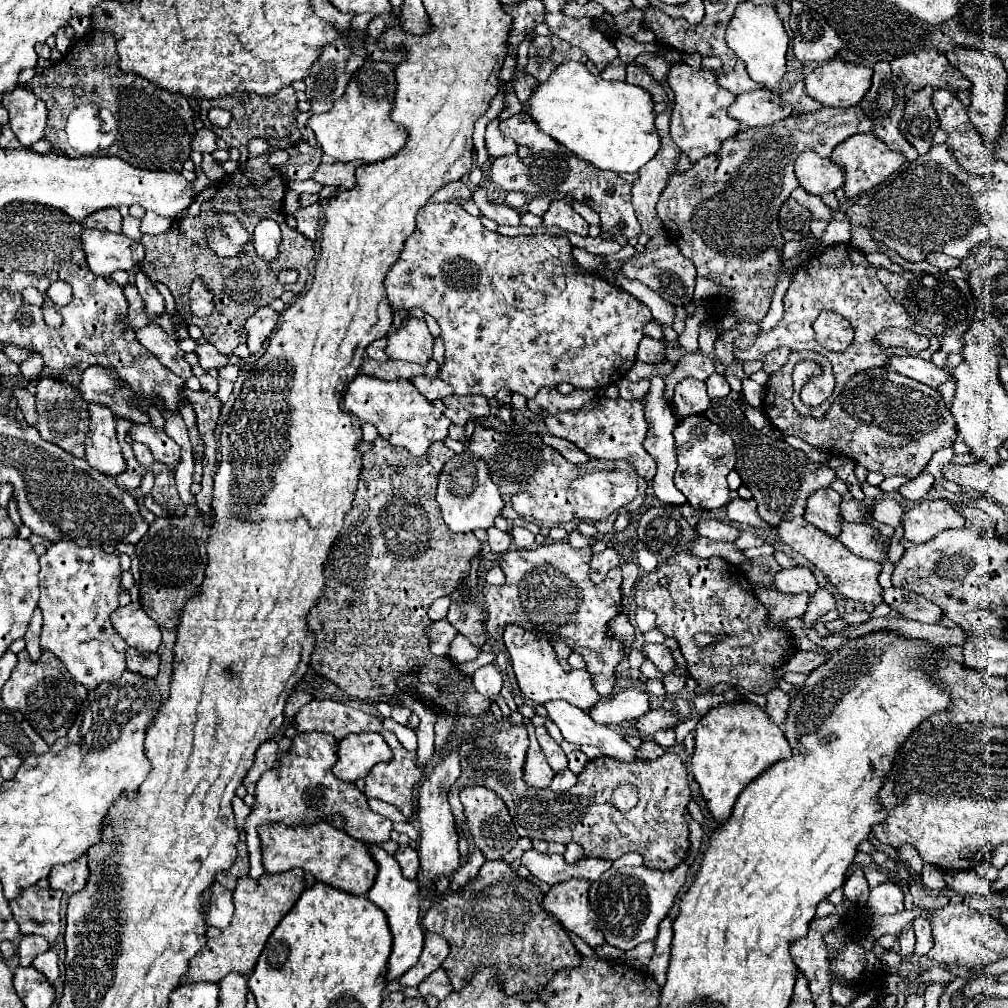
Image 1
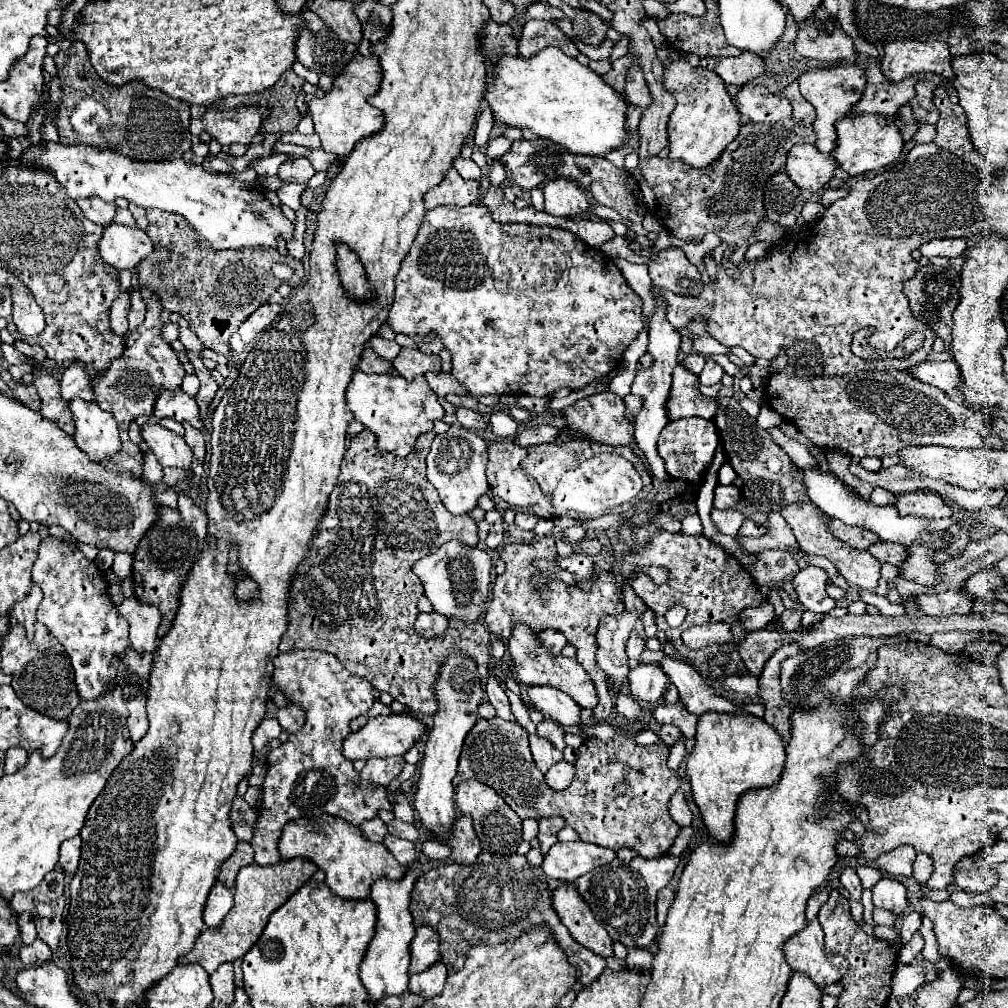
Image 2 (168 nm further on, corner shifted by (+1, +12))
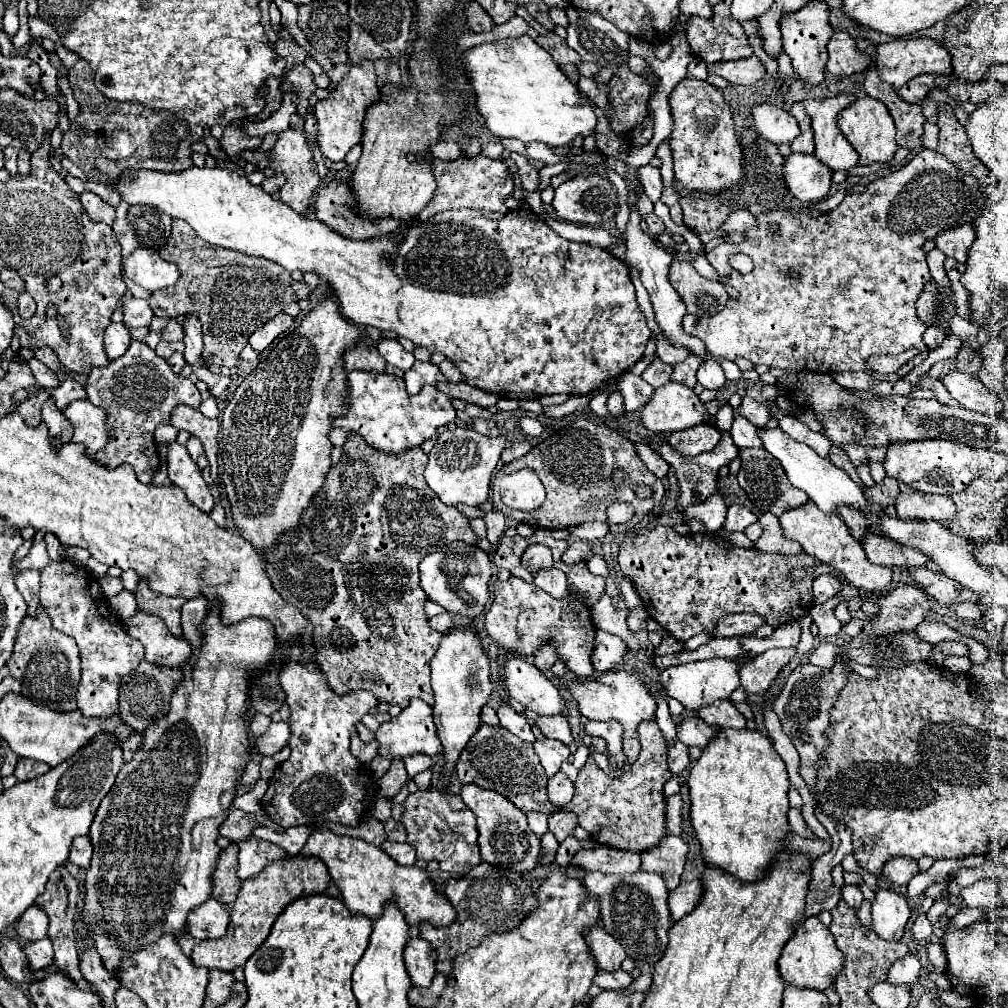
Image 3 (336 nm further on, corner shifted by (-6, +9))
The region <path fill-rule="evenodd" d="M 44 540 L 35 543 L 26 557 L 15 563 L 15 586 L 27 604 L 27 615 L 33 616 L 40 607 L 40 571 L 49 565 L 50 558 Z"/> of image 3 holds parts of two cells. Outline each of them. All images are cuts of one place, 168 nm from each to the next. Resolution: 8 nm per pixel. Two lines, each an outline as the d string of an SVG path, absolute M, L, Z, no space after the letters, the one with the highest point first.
M44 540L35 543L26 557L21 558L21 561L14 564L12 567L14 574L17 574L17 571L20 569L38 569L42 571L50 563L50 558L47 554Z
M20 569L14 574L15 586L27 604L27 615L33 616L40 607L40 571L38 569Z

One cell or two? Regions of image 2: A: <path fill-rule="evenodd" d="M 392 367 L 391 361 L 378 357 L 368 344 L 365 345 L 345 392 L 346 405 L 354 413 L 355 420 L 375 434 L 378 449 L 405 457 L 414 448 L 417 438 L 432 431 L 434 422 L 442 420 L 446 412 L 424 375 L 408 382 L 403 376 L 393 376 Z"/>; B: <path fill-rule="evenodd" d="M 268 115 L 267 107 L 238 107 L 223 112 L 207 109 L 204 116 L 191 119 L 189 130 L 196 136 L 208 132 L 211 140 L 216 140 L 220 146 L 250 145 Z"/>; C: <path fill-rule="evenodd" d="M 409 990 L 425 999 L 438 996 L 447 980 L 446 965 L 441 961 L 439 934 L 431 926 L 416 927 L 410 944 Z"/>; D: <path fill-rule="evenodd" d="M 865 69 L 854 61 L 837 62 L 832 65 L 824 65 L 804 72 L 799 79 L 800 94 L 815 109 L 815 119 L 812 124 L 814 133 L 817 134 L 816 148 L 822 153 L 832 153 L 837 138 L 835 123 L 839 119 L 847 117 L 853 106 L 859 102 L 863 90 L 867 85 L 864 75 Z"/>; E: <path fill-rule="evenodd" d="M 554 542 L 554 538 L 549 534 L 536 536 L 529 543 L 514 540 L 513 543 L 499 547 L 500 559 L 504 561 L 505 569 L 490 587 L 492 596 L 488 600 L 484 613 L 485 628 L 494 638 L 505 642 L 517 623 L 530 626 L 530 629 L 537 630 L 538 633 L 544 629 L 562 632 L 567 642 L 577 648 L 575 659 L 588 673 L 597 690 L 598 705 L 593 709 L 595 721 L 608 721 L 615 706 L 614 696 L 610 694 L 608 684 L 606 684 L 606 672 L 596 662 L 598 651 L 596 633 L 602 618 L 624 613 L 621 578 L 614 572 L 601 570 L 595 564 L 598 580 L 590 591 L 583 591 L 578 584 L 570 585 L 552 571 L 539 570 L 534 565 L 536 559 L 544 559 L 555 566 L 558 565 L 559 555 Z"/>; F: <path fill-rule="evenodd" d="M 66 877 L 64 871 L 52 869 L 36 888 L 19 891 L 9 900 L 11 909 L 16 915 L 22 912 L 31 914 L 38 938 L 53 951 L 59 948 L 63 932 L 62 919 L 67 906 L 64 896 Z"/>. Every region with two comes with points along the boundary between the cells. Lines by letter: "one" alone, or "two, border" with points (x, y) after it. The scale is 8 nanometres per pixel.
A: two, border (357, 369), (367, 373), (390, 373)
B: one
C: two, border (440, 961), (435, 961), (422, 971), (409, 975)
D: one
E: one
F: one

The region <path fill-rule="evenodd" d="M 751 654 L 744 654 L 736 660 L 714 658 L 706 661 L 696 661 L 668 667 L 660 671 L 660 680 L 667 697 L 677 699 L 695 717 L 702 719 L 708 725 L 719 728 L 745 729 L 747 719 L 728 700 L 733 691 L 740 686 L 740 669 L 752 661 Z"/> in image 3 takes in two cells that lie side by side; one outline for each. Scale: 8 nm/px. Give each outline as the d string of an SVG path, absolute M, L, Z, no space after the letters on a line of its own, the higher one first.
M744 654L741 658L736 660L728 659L728 658L714 658L707 659L706 661L696 661L684 663L672 667L668 667L663 671L660 671L660 680L662 684L662 688L664 689L664 693L667 697L672 697L673 699L677 699L681 705L686 709L686 712L690 712L695 714L701 709L701 707L706 707L707 705L711 705L714 701L719 701L723 699L728 699L731 693L740 686L740 669L746 663L750 663L752 661L753 656L751 654Z
M728 699L714 701L711 705L701 707L694 715L714 727L745 729L748 720L731 702Z

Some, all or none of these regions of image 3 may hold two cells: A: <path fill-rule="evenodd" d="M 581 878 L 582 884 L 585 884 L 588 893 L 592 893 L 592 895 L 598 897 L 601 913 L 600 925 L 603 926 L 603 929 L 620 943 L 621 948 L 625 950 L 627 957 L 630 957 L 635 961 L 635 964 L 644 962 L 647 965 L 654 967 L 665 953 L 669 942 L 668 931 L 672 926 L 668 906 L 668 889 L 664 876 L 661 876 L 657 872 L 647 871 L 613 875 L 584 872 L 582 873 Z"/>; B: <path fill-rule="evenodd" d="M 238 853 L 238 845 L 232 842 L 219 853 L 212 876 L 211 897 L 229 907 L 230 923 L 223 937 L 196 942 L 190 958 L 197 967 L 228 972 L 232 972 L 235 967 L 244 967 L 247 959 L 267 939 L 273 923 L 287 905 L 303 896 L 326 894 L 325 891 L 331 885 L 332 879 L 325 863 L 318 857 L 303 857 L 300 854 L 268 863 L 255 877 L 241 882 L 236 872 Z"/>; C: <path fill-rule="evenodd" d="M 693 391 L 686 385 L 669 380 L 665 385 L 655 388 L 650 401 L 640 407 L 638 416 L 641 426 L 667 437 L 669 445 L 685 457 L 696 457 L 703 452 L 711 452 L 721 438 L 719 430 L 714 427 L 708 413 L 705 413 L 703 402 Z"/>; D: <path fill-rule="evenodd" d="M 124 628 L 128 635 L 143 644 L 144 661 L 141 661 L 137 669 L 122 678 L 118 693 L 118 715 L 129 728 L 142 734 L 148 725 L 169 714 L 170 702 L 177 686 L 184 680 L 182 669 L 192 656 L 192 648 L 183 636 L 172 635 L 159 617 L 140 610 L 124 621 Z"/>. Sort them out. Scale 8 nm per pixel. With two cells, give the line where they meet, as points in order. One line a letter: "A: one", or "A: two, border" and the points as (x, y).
A: one
B: two, border (241, 882), (235, 899), (229, 907)
C: two, border (711, 421), (700, 422), (688, 428), (674, 430), (667, 437)
D: two, border (144, 660), (163, 666), (181, 670)

